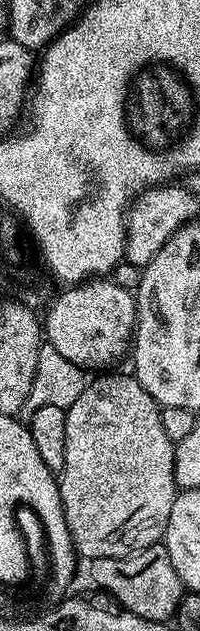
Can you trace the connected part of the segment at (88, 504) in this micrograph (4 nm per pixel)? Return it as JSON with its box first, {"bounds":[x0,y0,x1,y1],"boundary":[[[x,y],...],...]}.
{"bounds":[57,371,179,559],"boundary":[[[114,371],[107,372],[107,377],[100,377],[104,375],[98,375],[98,377],[91,380],[84,387],[84,391],[80,391],[80,399],[76,399],[76,403],[72,403],[72,407],[66,410],[66,422],[64,423],[64,467],[62,472],[57,474],[58,478],[58,490],[60,491],[60,503],[62,504],[62,510],[64,511],[64,519],[68,523],[68,531],[70,532],[70,538],[74,544],[74,552],[79,558],[86,557],[85,559],[93,559],[96,557],[130,557],[134,553],[139,553],[142,549],[147,549],[150,545],[157,545],[166,536],[166,528],[168,527],[168,515],[172,515],[172,503],[176,494],[179,492],[177,483],[174,481],[174,447],[175,442],[168,439],[168,435],[164,432],[164,423],[162,422],[162,409],[157,401],[152,399],[152,395],[148,395],[148,391],[144,391],[142,384],[138,382],[137,377],[126,373],[112,373]]]}

